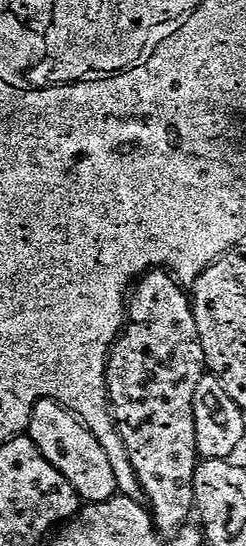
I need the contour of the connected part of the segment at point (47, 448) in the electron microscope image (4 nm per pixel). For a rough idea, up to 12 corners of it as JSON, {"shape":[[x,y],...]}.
{"shape":[[54,398],[33,406],[27,433],[84,502],[118,494],[88,426]]}

